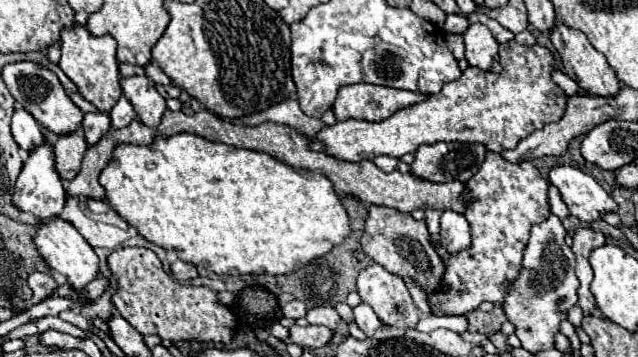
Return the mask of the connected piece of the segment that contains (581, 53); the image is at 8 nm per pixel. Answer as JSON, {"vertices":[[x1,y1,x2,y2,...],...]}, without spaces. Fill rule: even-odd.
{"vertices":[[555,24,551,28,551,42,555,46,555,50,559,52,561,56,561,64,563,64,563,72,567,76,571,76,581,88,585,88,591,96,615,96,621,88,615,72,611,70,611,66,607,64,605,56,599,54,591,42,587,40,587,36,581,32,581,30,575,30,575,28,569,28,565,24]]}

